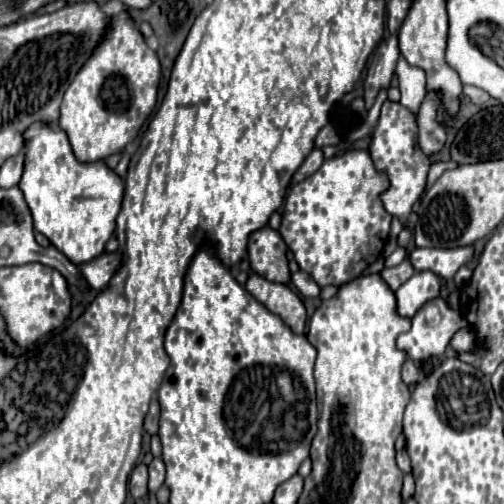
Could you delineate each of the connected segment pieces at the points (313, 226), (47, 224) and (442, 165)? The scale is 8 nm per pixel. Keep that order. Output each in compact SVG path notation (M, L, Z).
M350 151L342 157L328 159L314 175L290 187L290 193L284 203L280 235L286 241L286 245L292 249L300 269L310 273L320 287L342 285L346 281L356 279L382 253L392 221L392 215L386 213L380 201L380 193L386 187L388 187L388 179L374 169L368 151Z
M36 121L32 123L24 133L24 173L18 183L18 187L24 193L24 199L30 207L34 229L50 239L50 243L62 251L74 265L92 261L104 251L106 241L112 237L116 227L116 215L120 211L122 195L124 195L124 179L116 175L106 161L92 161L92 163L80 163L68 143L66 133L60 127L54 127L52 123Z
M452 160L448 162L436 161L432 163L428 172L425 192L432 187L435 181L443 174L445 170L455 169L458 166L459 164Z

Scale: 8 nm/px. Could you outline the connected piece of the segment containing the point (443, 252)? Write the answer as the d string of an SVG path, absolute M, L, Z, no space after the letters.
M458 247L458 249L412 249L408 261L414 265L416 271L432 271L438 277L450 281L456 271L472 259L472 247Z

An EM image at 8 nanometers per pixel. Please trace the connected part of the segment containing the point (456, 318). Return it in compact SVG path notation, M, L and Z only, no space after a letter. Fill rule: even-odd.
M436 297L412 317L410 331L398 337L398 349L402 349L410 359L442 355L450 337L466 325L468 323L458 311L450 309L440 297Z

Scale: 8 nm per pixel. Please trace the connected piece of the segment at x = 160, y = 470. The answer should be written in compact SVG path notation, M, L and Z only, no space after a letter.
M158 457L158 459L154 459L152 463L150 463L150 481L148 481L148 489L152 491L152 493L156 493L160 487L162 487L162 483L164 483L164 473L166 473L166 469L164 469L164 463L162 463L162 459Z

